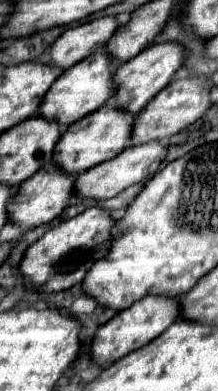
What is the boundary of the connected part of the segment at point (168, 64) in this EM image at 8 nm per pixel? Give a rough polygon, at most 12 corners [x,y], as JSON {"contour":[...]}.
{"contour":[[178,43],[116,69],[110,105],[140,113],[184,63]]}

